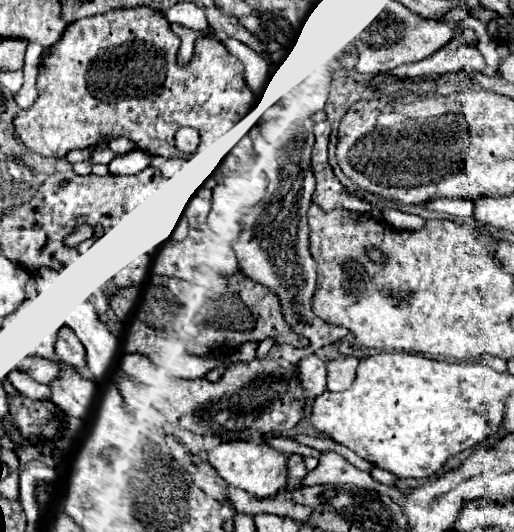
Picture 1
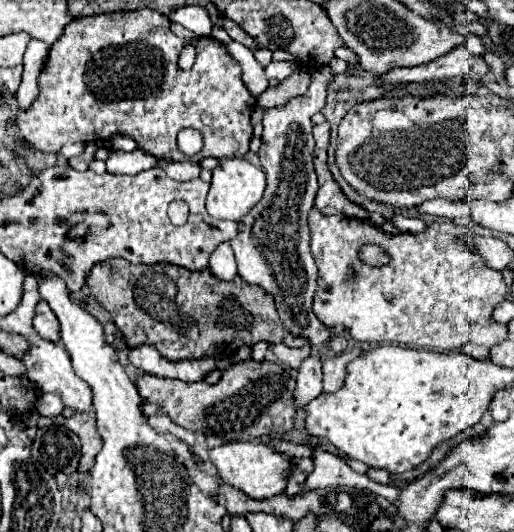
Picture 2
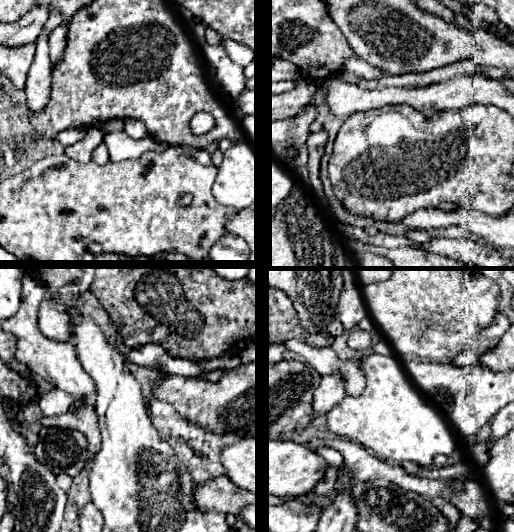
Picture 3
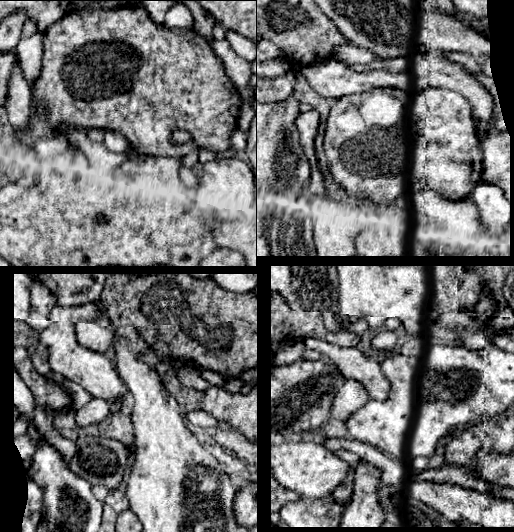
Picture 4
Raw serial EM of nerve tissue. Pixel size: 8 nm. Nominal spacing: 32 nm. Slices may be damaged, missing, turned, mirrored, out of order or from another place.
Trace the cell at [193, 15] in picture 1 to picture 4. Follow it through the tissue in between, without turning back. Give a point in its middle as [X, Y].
[179, 17]

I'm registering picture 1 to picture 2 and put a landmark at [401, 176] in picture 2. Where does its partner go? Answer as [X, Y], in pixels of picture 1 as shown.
[399, 172]

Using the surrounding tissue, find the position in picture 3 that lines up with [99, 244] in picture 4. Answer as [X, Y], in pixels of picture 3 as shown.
[100, 234]

